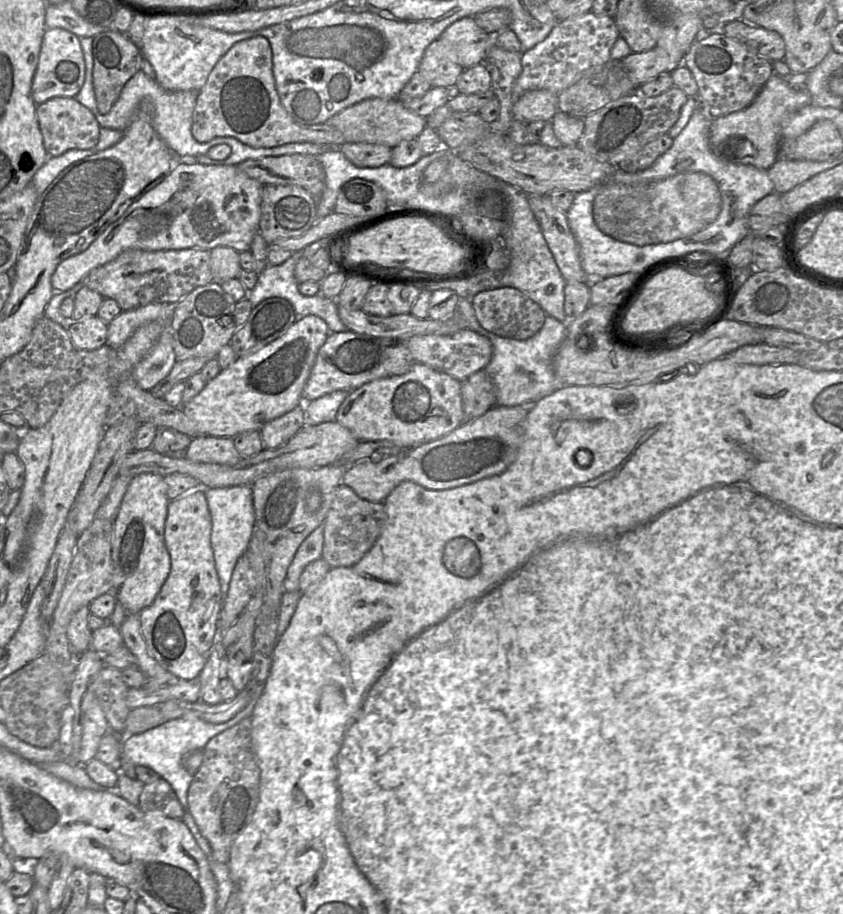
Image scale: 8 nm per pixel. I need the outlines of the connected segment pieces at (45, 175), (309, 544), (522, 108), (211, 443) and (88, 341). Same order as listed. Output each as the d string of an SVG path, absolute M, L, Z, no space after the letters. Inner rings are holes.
M94 148L88 150L73 149L66 151L60 156L48 157L34 174L31 185L40 195L67 167L96 153L98 152L94 151Z
M324 522L318 526L299 546L291 565L288 568L284 580L284 588L287 592L297 591L300 587L300 576L305 567L323 558Z
M546 89L529 90L513 105L514 119L525 122L551 121L557 111L558 95Z
M199 435L192 438L185 458L193 462L235 465L242 460L230 437Z
M98 315L74 321L68 329L73 344L82 350L95 350L107 339L108 324Z

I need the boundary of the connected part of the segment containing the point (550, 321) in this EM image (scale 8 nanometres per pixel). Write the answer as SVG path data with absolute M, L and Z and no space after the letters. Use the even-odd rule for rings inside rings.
M460 299L457 308L455 310L455 313L458 313L459 316L461 316L462 320L465 321L467 323L467 329L482 335L486 338L488 338L492 344L492 357L491 360L489 362L489 364L484 368L484 371L489 375L489 377L492 379L494 386L495 386L495 392L496 392L496 405L497 406L502 406L502 407L514 407L514 406L519 406L519 405L525 405L525 406L532 406L533 404L535 404L537 401L539 401L540 399L550 395L551 393L553 393L554 391L556 391L557 389L559 389L561 386L574 386L574 385L561 385L554 373L554 368L553 368L553 357L556 354L557 350L559 349L560 345L563 343L563 341L566 339L566 332L567 332L567 323L565 322L560 322L557 319L546 315L543 327L539 330L538 333L536 333L534 336L526 339L526 340L514 340L514 339L510 339L510 338L505 338L505 337L501 337L501 336L497 336L487 330L485 330L478 322L476 315L475 315L475 311L472 305L472 302L469 299Z

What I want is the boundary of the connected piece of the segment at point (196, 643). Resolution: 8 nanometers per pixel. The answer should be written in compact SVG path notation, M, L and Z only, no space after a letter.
M191 491L169 502L164 535L171 557L171 571L154 602L139 614L149 654L180 680L199 676L219 637L218 619L224 599L211 545L211 534L212 519L205 491Z

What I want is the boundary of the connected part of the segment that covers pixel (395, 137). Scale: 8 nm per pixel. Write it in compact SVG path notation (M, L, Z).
M397 98L363 100L340 111L326 123L338 129L343 134L346 143L381 144L391 148L403 140L417 138L427 127L426 117L406 109Z

